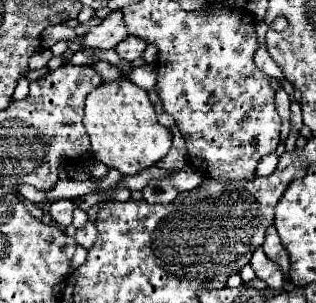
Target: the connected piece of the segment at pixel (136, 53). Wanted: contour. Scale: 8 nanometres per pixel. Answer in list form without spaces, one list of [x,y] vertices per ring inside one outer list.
[[[127,36],[123,42],[117,44],[115,52],[119,54],[121,60],[125,60],[125,62],[133,62],[135,58],[139,58],[139,56],[143,54],[145,48],[147,48],[147,42],[141,42],[141,38]]]

